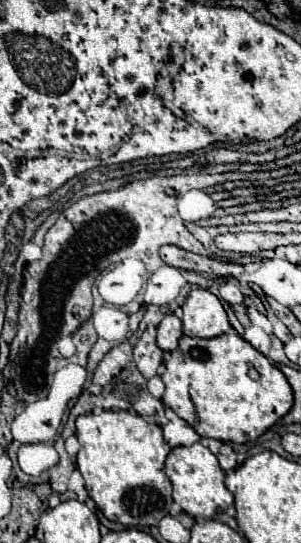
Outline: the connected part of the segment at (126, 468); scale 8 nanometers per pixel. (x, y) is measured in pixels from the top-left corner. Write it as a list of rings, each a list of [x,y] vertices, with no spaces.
[[[96,409],[88,415],[76,419],[76,437],[82,445],[78,451],[76,465],[86,481],[86,491],[96,501],[98,509],[110,519],[126,527],[150,527],[158,525],[162,517],[168,515],[172,505],[172,485],[164,473],[164,461],[170,453],[168,443],[162,437],[162,429],[156,423],[148,423],[144,417],[132,411],[106,411]]]

